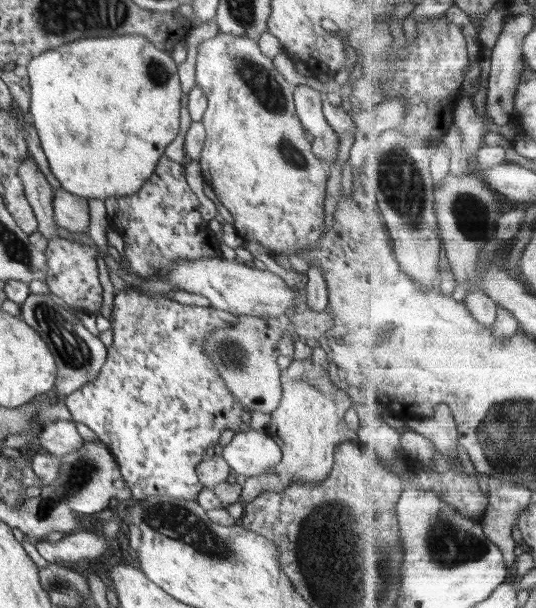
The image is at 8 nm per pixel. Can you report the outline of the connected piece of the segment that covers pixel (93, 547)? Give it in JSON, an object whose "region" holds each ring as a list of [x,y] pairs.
{"region":[[[85,529],[71,535],[65,533],[57,543],[50,543],[47,539],[33,543],[48,562],[67,561],[70,565],[82,560],[96,562],[97,558],[101,561],[109,552],[109,541],[104,536]]]}

